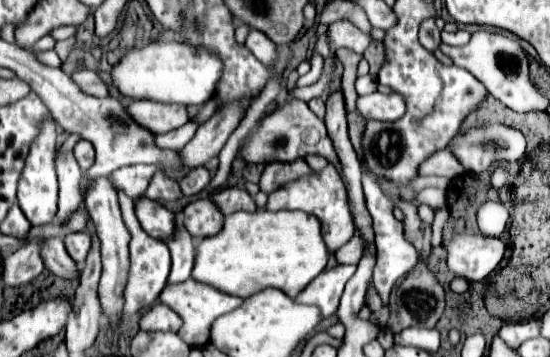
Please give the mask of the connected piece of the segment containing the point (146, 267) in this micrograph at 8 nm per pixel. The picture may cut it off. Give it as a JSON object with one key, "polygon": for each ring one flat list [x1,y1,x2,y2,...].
{"polygon":[[118,191,118,197,120,197,120,207,122,207,122,217,126,221,128,231,132,233,132,241,130,241,130,263,132,265,130,265,130,279,124,291,126,303,124,303,122,315,132,315,132,313,138,313,140,309,150,307,160,295,160,291,164,289,168,273,170,273,170,251,168,251,168,245,162,243,162,239,154,239,146,235,146,231,140,227,134,215,134,209,132,209,132,199,122,195,120,191]]}

